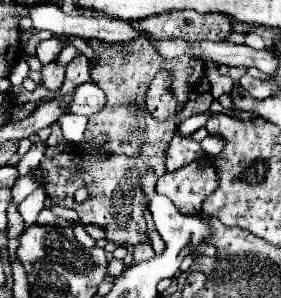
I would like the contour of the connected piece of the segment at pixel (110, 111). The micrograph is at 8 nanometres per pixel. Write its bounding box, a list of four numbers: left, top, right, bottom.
[41,38,205,244]

